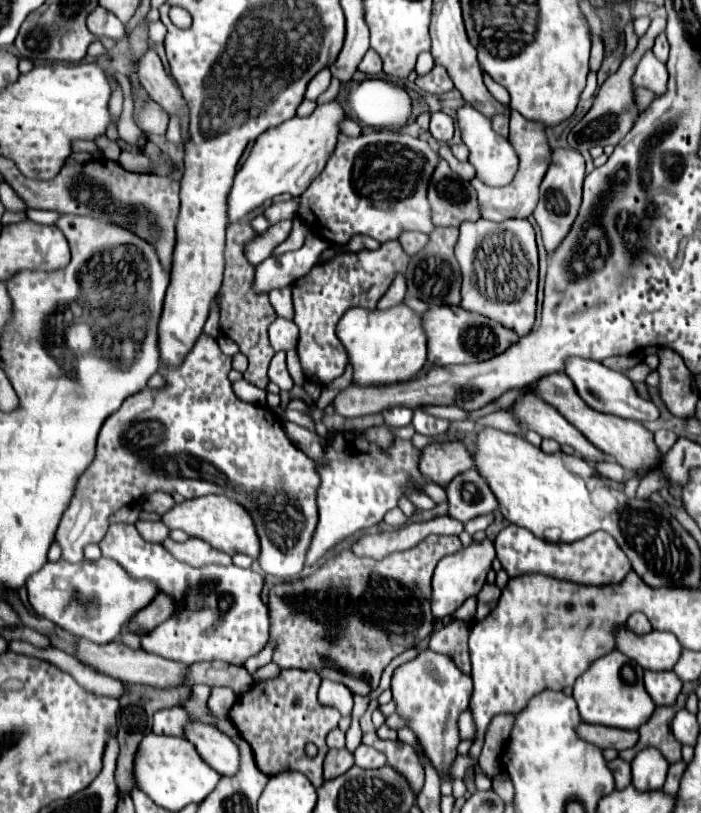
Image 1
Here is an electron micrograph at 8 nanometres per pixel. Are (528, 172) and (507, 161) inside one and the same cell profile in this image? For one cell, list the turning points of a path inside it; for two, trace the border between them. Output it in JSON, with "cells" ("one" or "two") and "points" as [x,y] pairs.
{"cells":"two","points":[[476,178],[493,187],[505,186],[514,179],[519,168],[519,155],[516,154],[508,136]]}

